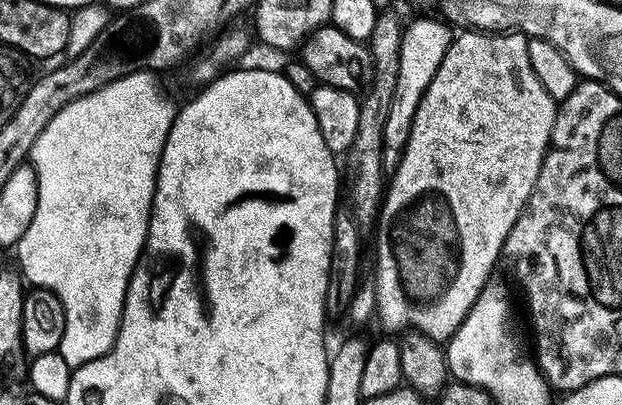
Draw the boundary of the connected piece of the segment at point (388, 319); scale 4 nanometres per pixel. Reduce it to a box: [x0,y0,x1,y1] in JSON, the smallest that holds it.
[375,31,558,342]

